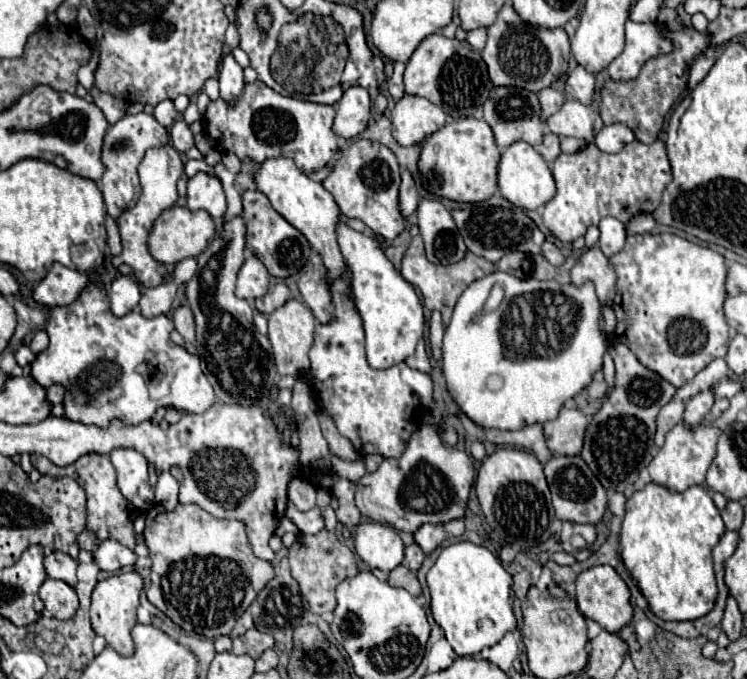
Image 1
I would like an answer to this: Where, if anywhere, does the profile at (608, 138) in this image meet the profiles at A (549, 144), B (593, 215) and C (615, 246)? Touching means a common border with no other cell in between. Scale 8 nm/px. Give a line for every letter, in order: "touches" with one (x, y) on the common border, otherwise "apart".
A: apart
B: touches (612, 152)
C: apart

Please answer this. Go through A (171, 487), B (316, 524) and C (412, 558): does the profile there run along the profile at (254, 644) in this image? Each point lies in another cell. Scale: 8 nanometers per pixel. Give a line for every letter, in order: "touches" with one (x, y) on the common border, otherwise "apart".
A: apart
B: apart
C: apart

